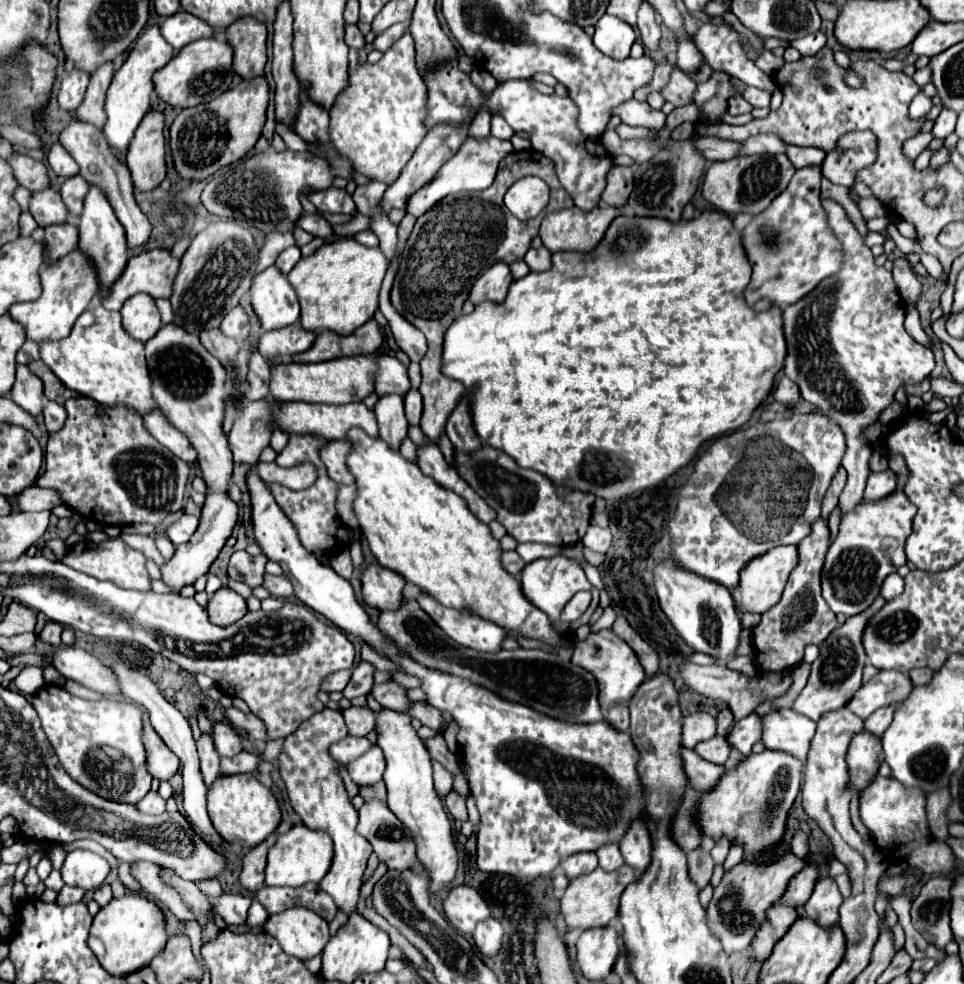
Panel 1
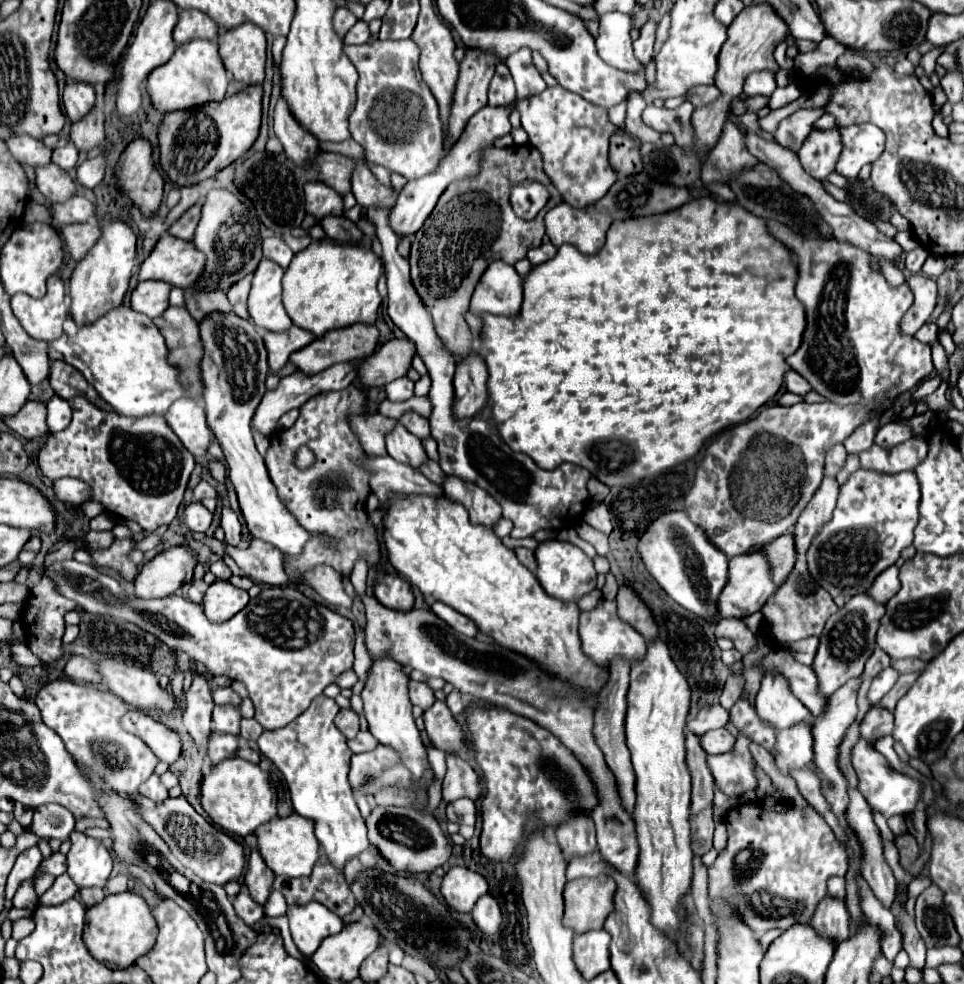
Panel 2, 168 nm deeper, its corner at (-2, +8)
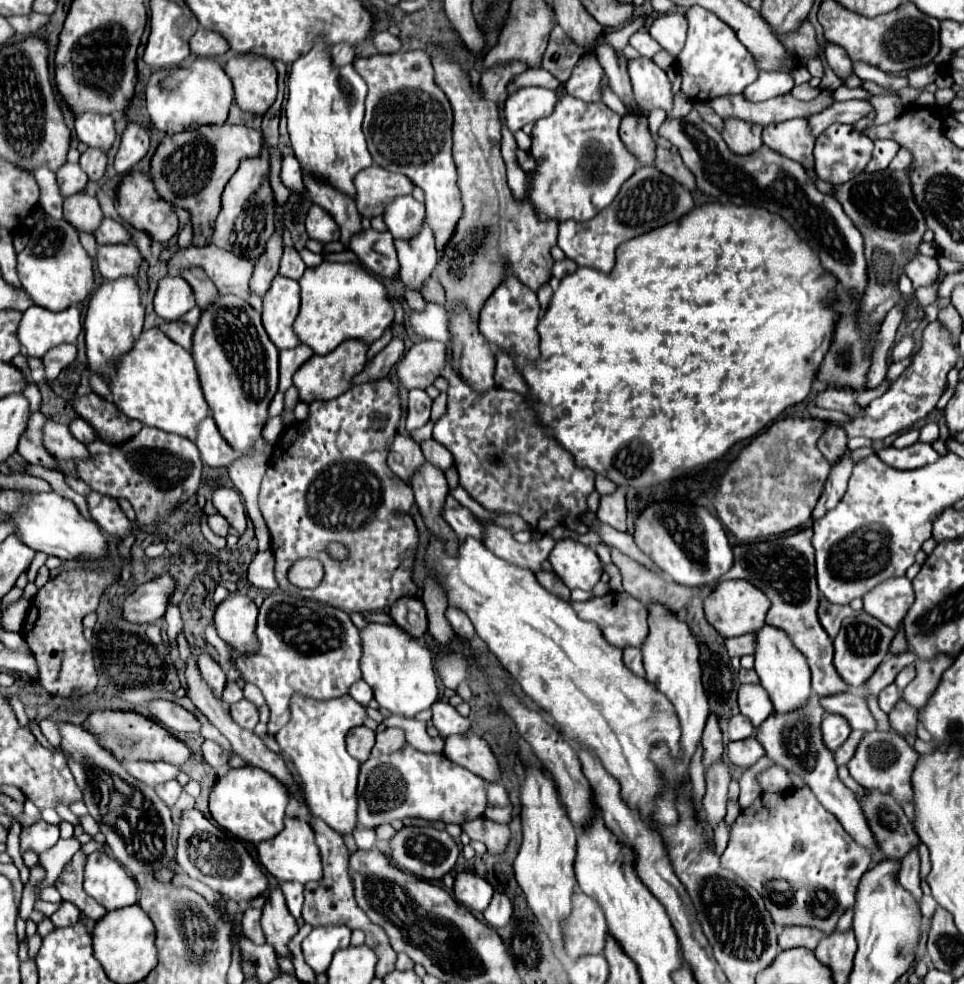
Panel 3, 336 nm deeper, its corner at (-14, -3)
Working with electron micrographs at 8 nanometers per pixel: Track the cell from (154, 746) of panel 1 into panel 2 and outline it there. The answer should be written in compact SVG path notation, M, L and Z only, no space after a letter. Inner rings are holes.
M130 710L120 720L120 724L126 732L132 732L134 736L142 738L160 762L166 762L170 766L180 758L182 744L180 744L178 734L174 730L170 730L168 726L164 726L162 722L156 722L146 712Z

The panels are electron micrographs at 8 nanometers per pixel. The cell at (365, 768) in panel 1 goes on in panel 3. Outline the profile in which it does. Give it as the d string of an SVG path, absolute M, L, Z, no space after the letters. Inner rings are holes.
M412 745L390 755L370 757L360 765L358 777L358 823L366 829L392 823L404 817L422 817L460 825L484 817L486 789L484 781L468 769L450 763L444 753L422 753Z

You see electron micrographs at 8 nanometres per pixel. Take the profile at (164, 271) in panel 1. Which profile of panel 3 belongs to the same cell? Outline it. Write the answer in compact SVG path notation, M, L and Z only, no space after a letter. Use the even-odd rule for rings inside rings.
M188 247L178 251L170 261L170 271L180 273L182 269L202 267L208 277L218 287L220 295L234 293L242 299L250 297L250 275L254 271L256 259L242 259L220 247Z

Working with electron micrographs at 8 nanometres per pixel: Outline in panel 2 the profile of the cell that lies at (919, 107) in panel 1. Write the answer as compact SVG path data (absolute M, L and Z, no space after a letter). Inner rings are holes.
M934 48L932 52L928 52L928 54L924 54L924 56L920 58L918 66L924 70L924 76L930 76L930 74L934 72L934 60L938 58L938 54L940 54L940 52L942 52L940 48Z

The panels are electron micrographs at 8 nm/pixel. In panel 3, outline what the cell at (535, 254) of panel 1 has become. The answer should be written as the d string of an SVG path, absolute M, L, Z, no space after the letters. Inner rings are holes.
M562 259L562 261L556 261L556 263L554 263L552 275L554 275L554 279L562 279L562 277L574 273L576 269L578 269L578 265L576 265L574 261L570 261L570 259Z

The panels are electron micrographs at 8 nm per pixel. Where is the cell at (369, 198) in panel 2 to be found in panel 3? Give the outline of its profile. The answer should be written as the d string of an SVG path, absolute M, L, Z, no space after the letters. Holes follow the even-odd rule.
M412 195L396 199L384 211L384 221L394 239L404 239L404 241L414 239L420 233L424 219L426 219L424 203L416 201Z

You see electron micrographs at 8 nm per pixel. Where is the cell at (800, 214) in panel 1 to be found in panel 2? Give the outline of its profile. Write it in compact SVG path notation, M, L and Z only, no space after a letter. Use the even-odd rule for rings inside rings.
M838 128L834 130L812 130L798 150L802 168L816 180L826 180L834 172L834 164L840 156L842 142Z

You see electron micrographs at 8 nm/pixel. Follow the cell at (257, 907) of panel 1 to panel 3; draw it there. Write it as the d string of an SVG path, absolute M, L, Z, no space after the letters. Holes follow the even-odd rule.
M290 881L290 883L280 883L280 889L282 889L284 897L286 897L290 913L298 919L300 911L302 911L302 903L304 903L304 885Z

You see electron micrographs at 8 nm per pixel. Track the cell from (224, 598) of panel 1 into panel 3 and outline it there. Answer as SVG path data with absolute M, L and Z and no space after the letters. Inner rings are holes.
M230 595L216 607L214 625L218 635L236 651L246 653L254 651L254 643L258 643L254 635L258 617L258 607L250 597Z

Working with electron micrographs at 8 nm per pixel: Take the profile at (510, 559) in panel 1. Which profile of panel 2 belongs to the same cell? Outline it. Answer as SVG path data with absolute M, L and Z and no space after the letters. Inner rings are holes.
M516 548L514 552L516 552L518 560L520 560L530 572L536 570L536 558L534 558L534 552L532 552L532 550L528 550L528 548Z

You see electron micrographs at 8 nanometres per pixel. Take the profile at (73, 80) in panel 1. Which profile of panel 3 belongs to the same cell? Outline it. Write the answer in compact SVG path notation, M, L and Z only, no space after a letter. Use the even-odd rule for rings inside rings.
M84 113L76 119L76 135L88 147L98 147L102 151L110 151L114 139L116 139L114 121L108 115Z

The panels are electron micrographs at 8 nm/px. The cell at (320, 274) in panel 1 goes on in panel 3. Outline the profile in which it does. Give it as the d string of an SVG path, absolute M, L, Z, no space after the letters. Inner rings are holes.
M330 263L306 269L298 281L302 287L302 305L294 321L294 333L300 343L310 345L318 355L328 355L346 339L374 343L394 319L394 309L386 299L386 287L364 267L356 263Z

